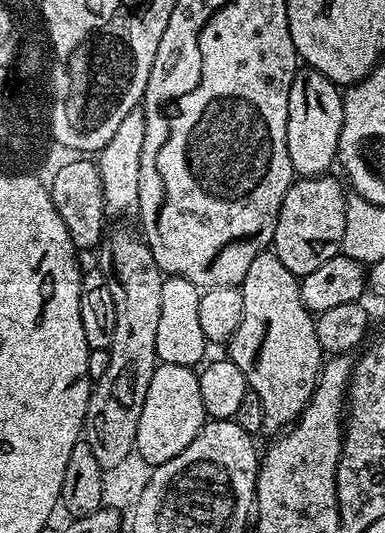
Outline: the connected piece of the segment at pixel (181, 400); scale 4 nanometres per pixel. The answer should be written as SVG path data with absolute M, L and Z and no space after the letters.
M157 363L150 386L147 387L142 414L138 421L135 455L137 457L140 455L148 466L170 462L170 458L182 454L182 450L186 450L186 446L194 442L205 419L197 369Z

